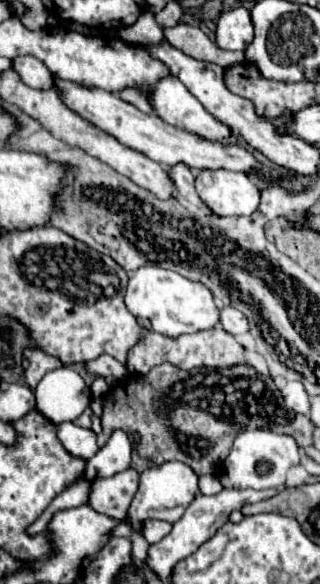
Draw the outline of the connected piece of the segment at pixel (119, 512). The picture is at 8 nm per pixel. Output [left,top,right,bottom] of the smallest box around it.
[89,469,139,521]

